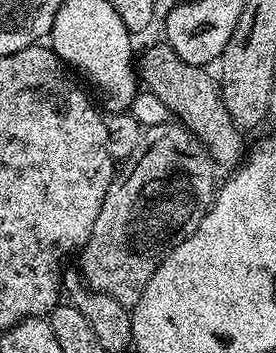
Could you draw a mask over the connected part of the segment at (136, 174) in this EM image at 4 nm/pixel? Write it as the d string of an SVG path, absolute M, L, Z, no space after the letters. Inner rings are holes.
M170 121L144 128L143 134L145 136L134 145L129 160L122 167L120 164L114 174L107 189L107 197L103 197L99 217L95 217L95 229L91 229L91 237L79 252L79 271L84 282L94 291L101 291L117 299L120 305L128 309L137 304L139 297L143 297L143 289L147 289L151 273L159 269L169 252L184 239L191 237L191 233L195 233L199 221L203 221L209 212L219 186L213 159L188 127Z

